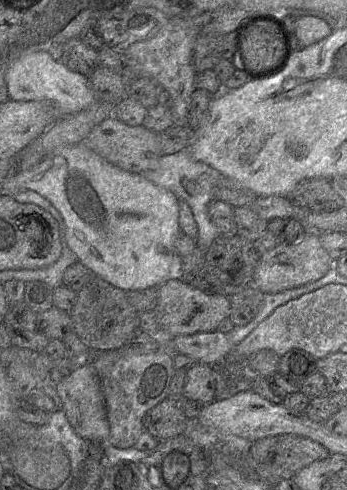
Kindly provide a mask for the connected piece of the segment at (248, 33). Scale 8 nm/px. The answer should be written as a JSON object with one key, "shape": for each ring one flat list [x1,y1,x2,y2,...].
{"shape":[[258,22,243,32,239,49,248,69,262,71,279,63,284,55,285,45,276,25]]}

